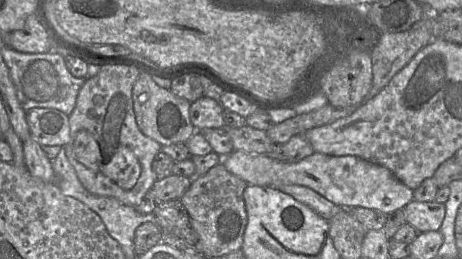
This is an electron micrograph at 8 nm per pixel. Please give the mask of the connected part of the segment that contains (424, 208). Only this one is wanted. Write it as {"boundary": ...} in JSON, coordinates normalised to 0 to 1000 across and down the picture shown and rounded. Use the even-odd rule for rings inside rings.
{"boundary":[[[892,772],[874,803],[879,857],[905,900],[948,892],[963,838],[963,784],[944,776],[905,780]]]}

